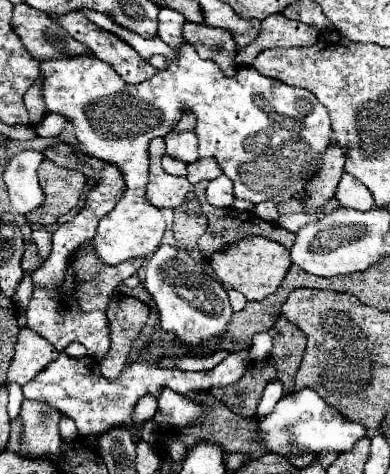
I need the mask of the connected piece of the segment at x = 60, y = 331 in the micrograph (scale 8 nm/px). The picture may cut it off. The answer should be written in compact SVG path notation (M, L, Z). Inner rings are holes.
M92 249L88 253L78 253L70 263L68 263L68 273L60 289L56 291L46 291L42 287L34 289L32 301L26 311L28 327L40 333L44 339L48 339L58 351L64 351L70 341L80 341L86 349L88 355L100 361L102 357L108 355L108 345L110 345L110 333L108 333L108 317L106 317L106 307L108 301L112 299L114 289L134 275L142 267L142 259L130 259L124 261L122 265L108 267L96 259Z

